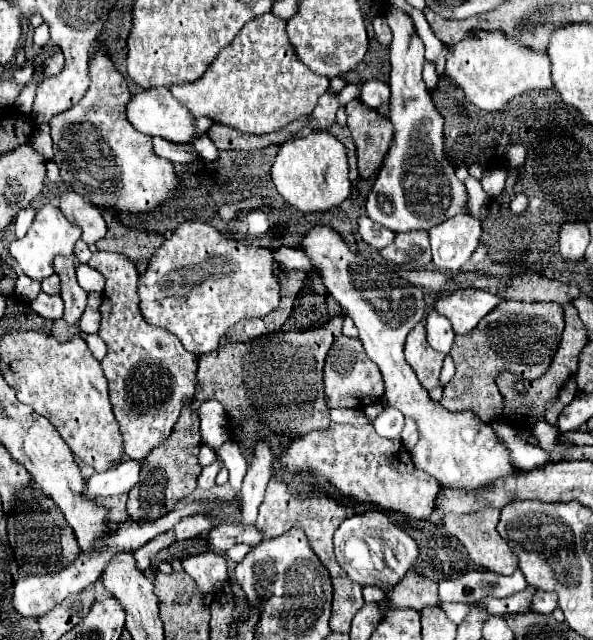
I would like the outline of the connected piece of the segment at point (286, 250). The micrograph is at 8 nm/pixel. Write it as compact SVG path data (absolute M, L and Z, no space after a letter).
M280 247L272 251L274 259L282 265L286 265L288 269L302 269L302 271L312 271L312 263L310 259L300 251L300 249L292 249L292 247Z

